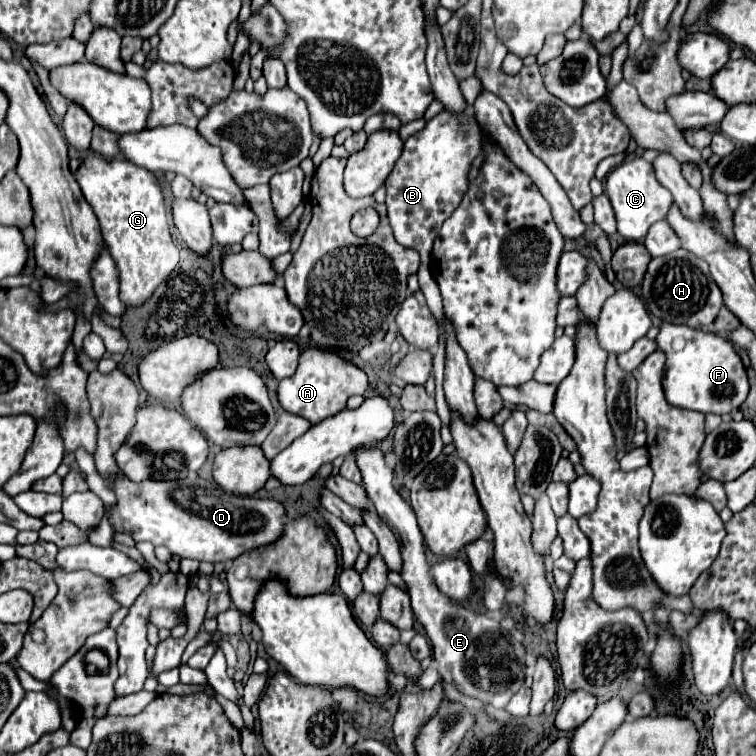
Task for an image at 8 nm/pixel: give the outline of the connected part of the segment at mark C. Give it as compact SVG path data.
M627 157L621 165L609 171L605 179L605 193L611 199L615 219L617 219L617 233L627 241L643 241L649 227L661 219L665 219L673 197L661 183L655 179L653 165L641 157Z

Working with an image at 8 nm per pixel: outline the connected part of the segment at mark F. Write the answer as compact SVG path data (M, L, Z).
M663 325L657 335L657 345L667 355L663 391L669 403L681 409L725 415L739 409L739 405L745 401L749 393L747 373L729 339L701 329Z

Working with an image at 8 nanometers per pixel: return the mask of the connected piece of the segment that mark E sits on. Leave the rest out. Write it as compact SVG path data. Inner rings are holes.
M377 447L357 449L357 465L363 475L367 495L377 509L377 515L389 523L389 529L397 535L403 553L403 581L409 587L411 607L417 621L425 627L427 637L433 645L433 659L439 663L439 675L447 683L455 683L457 689L481 703L493 707L505 707L509 699L519 691L525 677L525 647L505 629L501 623L489 619L487 615L477 615L465 607L453 605L435 587L429 565L425 559L423 535L417 527L415 513L409 503L405 503L399 491L393 487L391 471L385 465L383 453Z

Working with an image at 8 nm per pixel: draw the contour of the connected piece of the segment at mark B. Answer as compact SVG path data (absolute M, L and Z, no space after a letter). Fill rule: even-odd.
M441 111L435 115L427 125L411 135L403 143L403 153L397 159L391 175L385 181L387 189L387 217L393 229L393 235L397 243L411 247L419 251L421 255L421 267L419 267L419 285L421 293L427 299L427 305L431 313L435 315L439 323L439 341L434 350L433 373L435 376L436 390L435 400L437 414L443 426L450 428L450 413L443 390L444 368L445 368L445 313L441 305L441 293L439 287L429 271L429 261L431 261L431 247L433 239L437 237L443 221L455 211L455 207L461 203L461 197L467 191L467 171L471 167L471 161L481 153L481 131L477 123L469 117L455 117L447 111ZM457 121L463 121L463 133L457 127Z

